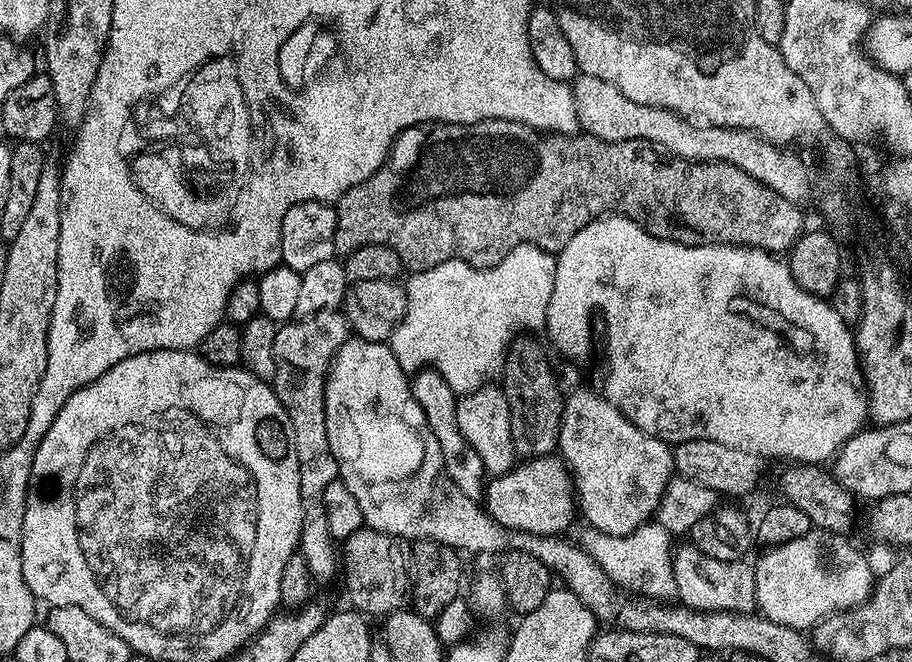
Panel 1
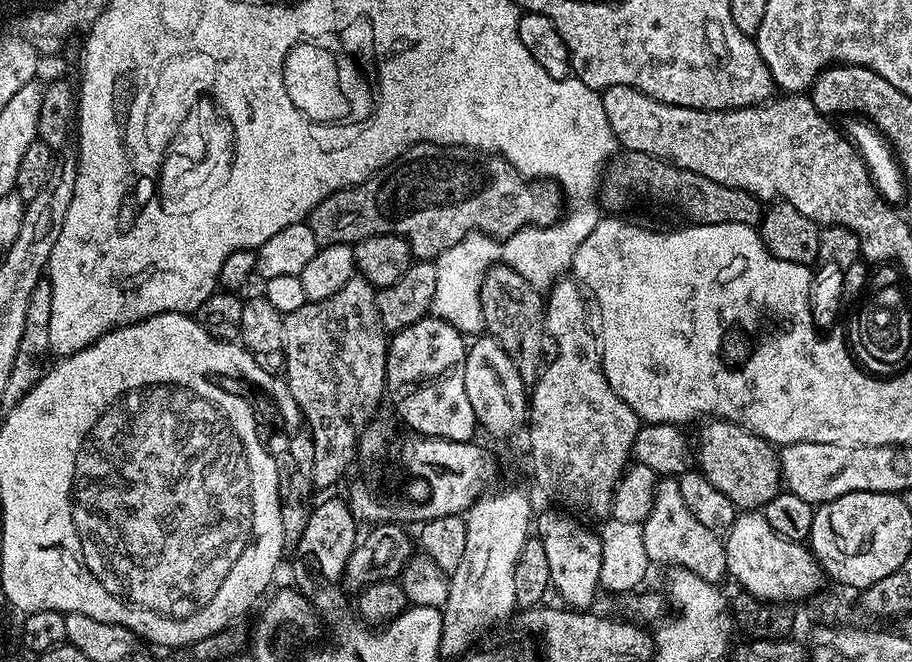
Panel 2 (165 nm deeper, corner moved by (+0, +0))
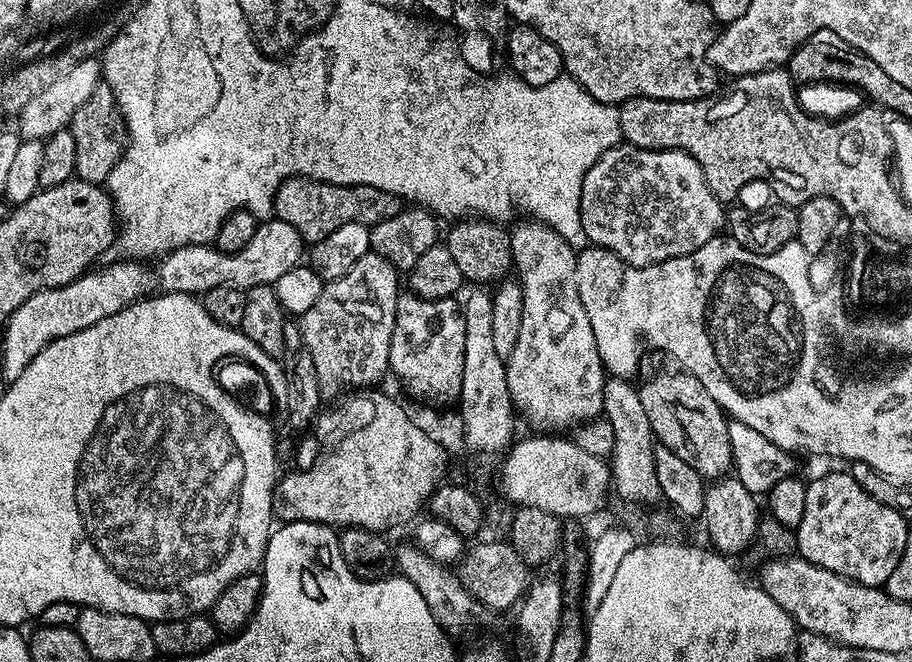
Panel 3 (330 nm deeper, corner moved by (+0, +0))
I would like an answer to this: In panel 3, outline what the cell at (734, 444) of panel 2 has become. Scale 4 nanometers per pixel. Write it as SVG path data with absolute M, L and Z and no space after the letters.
M687 371L664 372L661 376L652 376L644 385L639 385L642 410L646 410L646 418L650 418L652 435L663 447L674 450L682 462L694 466L698 475L705 478L724 478L732 468L732 451L730 450L730 434L728 433L729 417L722 411L716 398L702 386L699 375Z

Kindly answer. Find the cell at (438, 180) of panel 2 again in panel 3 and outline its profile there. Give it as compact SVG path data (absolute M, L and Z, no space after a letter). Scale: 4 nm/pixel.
M292 176L284 180L276 191L275 219L290 222L294 230L309 245L317 244L326 234L334 234L343 224L367 224L369 226L394 218L402 211L401 197L393 192L383 192L365 184L327 184L325 180L310 180Z

